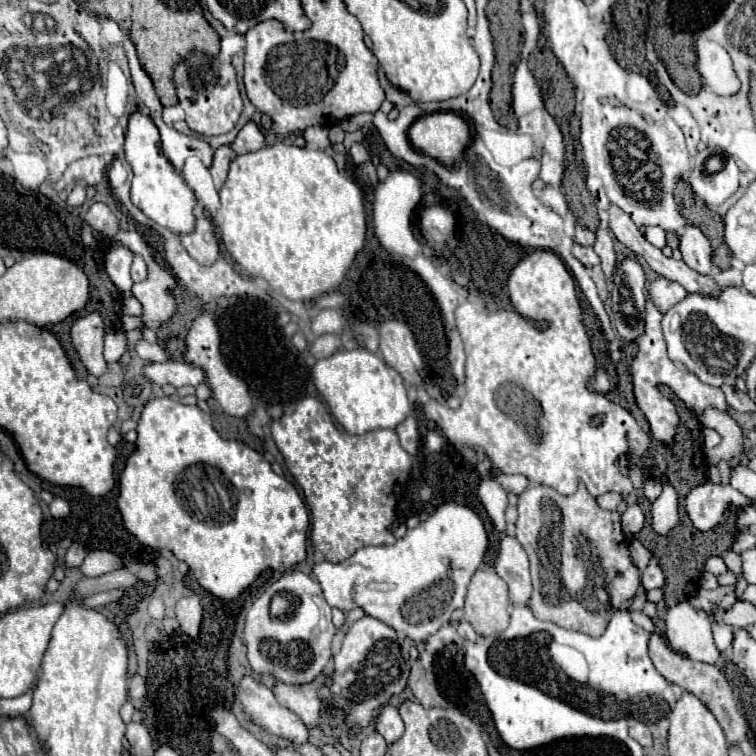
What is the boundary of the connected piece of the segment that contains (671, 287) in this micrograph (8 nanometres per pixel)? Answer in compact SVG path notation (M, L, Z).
M664 277L654 279L646 293L646 299L652 301L658 307L658 311L662 311L662 313L666 313L672 305L676 305L684 297L686 297L686 289L680 283L668 281Z

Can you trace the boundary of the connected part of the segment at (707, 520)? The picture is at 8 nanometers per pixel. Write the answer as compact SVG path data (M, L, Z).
M708 481L688 493L686 511L698 531L710 531L722 521L724 511L730 505L742 507L746 503L750 501L730 485L716 485Z

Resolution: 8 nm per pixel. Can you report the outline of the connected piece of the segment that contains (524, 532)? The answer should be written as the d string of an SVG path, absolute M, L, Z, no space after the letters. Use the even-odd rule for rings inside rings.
M532 483L518 497L518 519L516 519L516 539L528 553L530 573L532 573L532 597L528 607L534 617L552 621L564 629L582 631L586 635L598 637L606 631L610 615L614 615L626 601L630 601L640 587L640 569L632 563L628 555L628 539L622 533L620 513L606 511L598 505L582 483L574 495L560 495L552 487ZM562 585L572 595L562 601Z

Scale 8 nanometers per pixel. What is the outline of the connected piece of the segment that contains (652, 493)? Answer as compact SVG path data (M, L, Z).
M646 479L643 485L644 496L648 497L650 501L655 501L662 492L662 484L654 479Z

